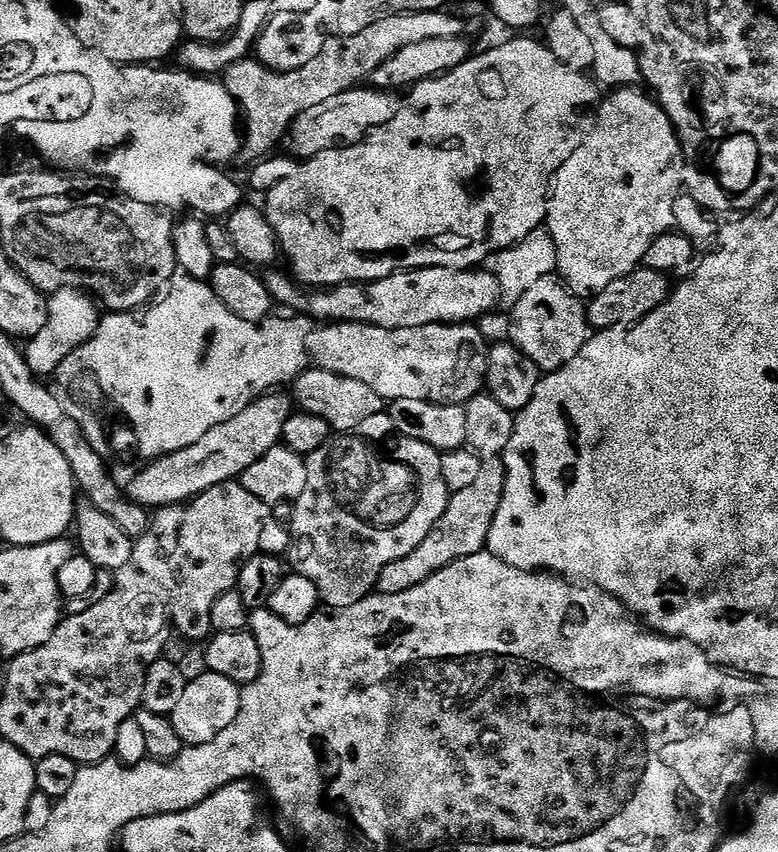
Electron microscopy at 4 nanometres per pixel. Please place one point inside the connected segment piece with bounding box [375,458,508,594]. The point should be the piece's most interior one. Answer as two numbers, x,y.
463,530

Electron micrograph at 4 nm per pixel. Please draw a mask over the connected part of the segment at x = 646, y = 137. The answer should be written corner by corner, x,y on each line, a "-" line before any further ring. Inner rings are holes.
624,86
603,101
604,121
600,124
600,136
594,137
589,144
581,143
580,149
567,162
567,167
576,168
576,172
561,171
550,192
546,228
557,246
559,275
577,294
601,292
612,282
618,282
618,278
636,271
644,264
644,256
652,243
677,227
680,187
684,180
686,184
684,145
676,135
671,118
647,91
640,90
636,86

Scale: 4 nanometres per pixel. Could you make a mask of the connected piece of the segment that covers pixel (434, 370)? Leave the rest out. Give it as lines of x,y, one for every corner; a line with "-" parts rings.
328,322
308,336
306,352
315,367
325,368
346,378
366,382
386,402
402,398
429,400
435,404
459,404
473,400
485,391
488,379
488,355
490,344
484,341
475,323
431,324
417,328
379,328
373,324
341,324

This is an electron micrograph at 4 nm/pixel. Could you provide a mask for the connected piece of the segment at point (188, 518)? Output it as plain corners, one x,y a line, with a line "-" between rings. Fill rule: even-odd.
239,482
219,484
202,495
197,496
184,508
182,530
178,534
178,550
176,551
176,595
170,617
173,629
177,628
188,640
204,640
213,635
210,622
210,610
214,610
214,602
222,598
222,594
233,591
240,577
242,566
252,556
260,552
262,526
270,518
269,505
263,500
254,498
250,490
246,490

